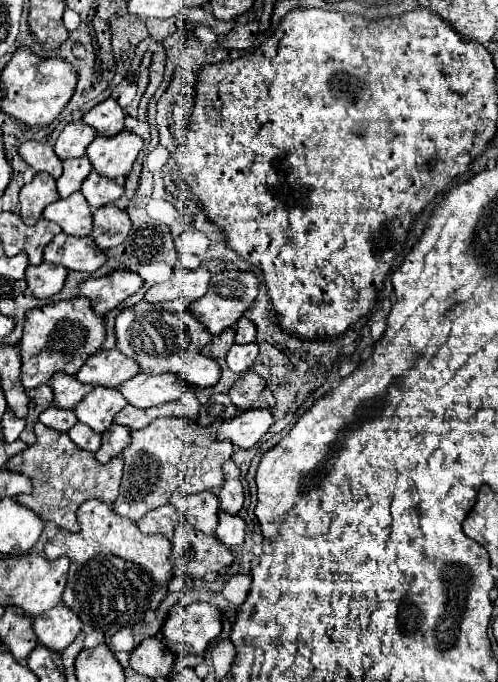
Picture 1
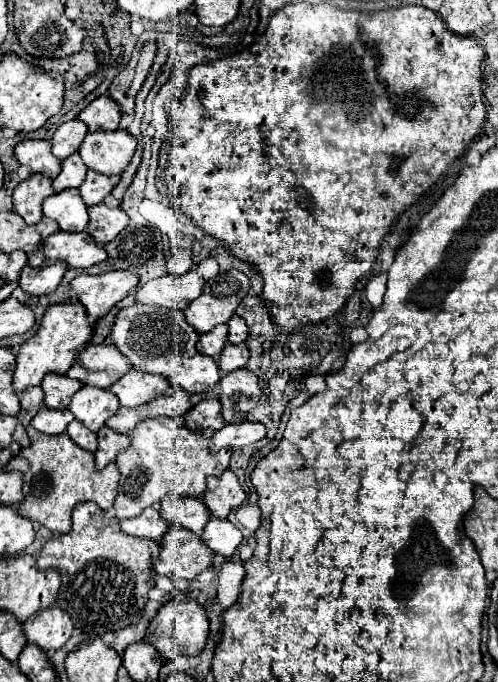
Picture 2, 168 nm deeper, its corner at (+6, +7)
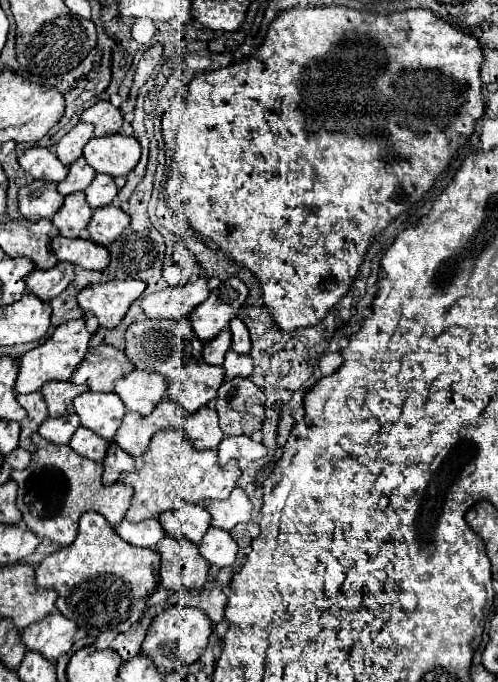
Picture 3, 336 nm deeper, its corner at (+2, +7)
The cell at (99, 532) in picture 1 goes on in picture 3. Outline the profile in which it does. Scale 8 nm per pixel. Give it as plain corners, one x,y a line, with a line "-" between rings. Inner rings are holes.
87,511
79,519
77,539
47,555
37,567
37,587
51,587
59,593
57,609
77,623
87,635
97,637
103,631
123,633
137,623
147,609
147,599
157,589
159,551
131,547
123,543
115,529
95,511

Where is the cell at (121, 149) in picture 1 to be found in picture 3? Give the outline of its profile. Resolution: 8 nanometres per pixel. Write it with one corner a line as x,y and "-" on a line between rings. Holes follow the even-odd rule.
119,133
107,137
93,137
85,145
83,157
97,173
125,177
139,163
141,145
135,137
125,137

